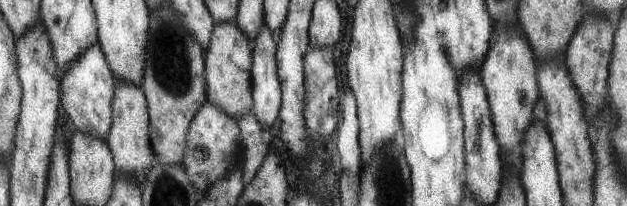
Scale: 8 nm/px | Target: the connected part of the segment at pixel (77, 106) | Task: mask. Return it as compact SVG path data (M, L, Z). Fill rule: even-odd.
M95 39L93 44L78 53L74 60L71 60L68 66L60 75L58 83L59 106L61 113L69 119L71 125L78 131L85 132L91 136L99 136L105 139L111 124L110 106L113 98L114 75L110 71L109 65L105 60L105 55L101 50L100 44Z

